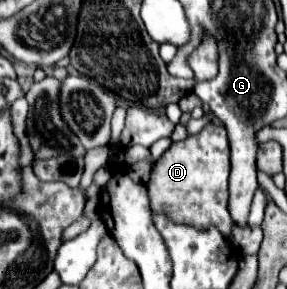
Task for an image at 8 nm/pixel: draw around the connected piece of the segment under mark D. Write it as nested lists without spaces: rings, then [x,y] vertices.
[[[207,124],[199,134],[183,142],[173,142],[151,168],[147,194],[151,212],[167,214],[173,222],[183,222],[195,228],[219,228],[231,240],[233,220],[227,210],[227,180],[229,180],[229,140],[223,126]]]

